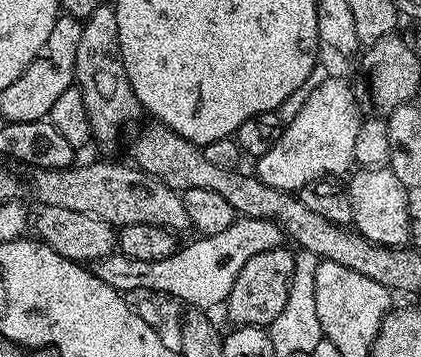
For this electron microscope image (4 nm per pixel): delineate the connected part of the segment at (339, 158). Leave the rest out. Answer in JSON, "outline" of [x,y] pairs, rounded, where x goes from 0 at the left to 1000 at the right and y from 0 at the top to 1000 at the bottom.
{"outline":[[[777,213],[774,227],[732,266],[708,319],[677,342],[656,412],[646,412],[637,434],[610,443],[608,493],[641,527],[705,535],[762,496],[829,487],[841,462],[846,378],[862,336],[834,230]]]}

